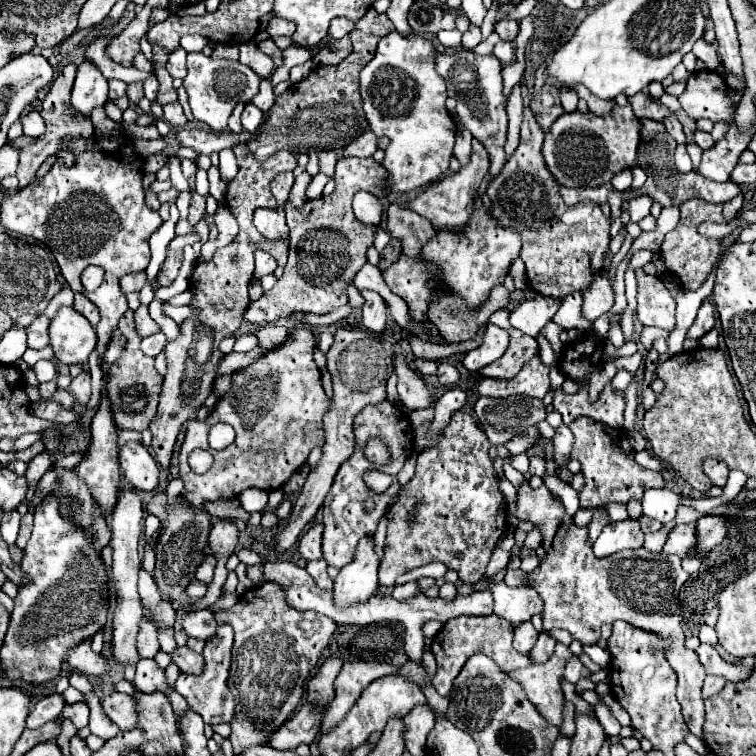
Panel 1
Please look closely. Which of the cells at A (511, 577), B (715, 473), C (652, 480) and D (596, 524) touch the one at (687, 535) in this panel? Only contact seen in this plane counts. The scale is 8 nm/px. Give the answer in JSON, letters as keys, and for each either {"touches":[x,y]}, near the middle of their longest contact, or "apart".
{"A":{"touches":[673,554]},"B":"apart","C":"apart","D":"apart"}

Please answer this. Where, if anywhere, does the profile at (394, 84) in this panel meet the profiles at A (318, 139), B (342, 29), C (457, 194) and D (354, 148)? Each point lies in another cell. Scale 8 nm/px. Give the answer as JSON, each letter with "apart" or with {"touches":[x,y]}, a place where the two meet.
{"A":{"touches":[359,78]},"B":"apart","C":{"touches":[435,181]},"D":{"touches":[374,132]}}

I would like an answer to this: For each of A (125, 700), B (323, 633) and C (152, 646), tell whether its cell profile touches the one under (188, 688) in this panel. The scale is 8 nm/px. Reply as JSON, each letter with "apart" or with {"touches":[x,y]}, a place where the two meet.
{"A":"apart","B":{"touches":[229,669]},"C":"apart"}

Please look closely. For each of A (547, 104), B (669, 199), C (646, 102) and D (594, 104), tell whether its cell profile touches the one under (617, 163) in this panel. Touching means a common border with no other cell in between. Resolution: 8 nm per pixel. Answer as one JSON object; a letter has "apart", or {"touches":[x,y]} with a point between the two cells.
{"A":{"touches":[554,120]},"B":{"touches":[640,142]},"C":{"touches":[633,112]},"D":{"touches":[604,114]}}

